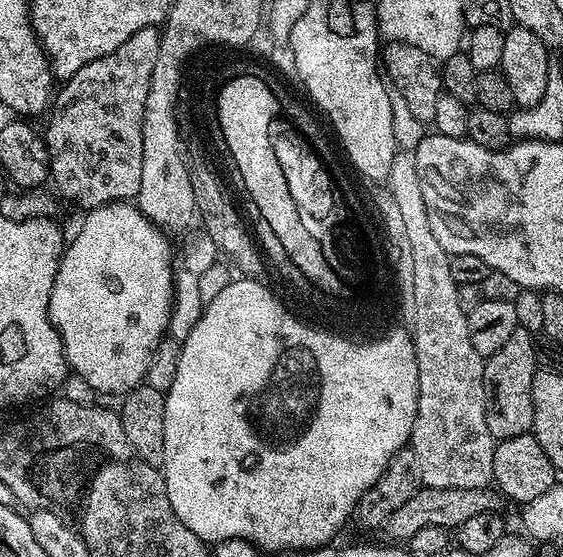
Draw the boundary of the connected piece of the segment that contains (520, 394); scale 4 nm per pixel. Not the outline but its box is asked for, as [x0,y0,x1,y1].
[482,328,540,442]

